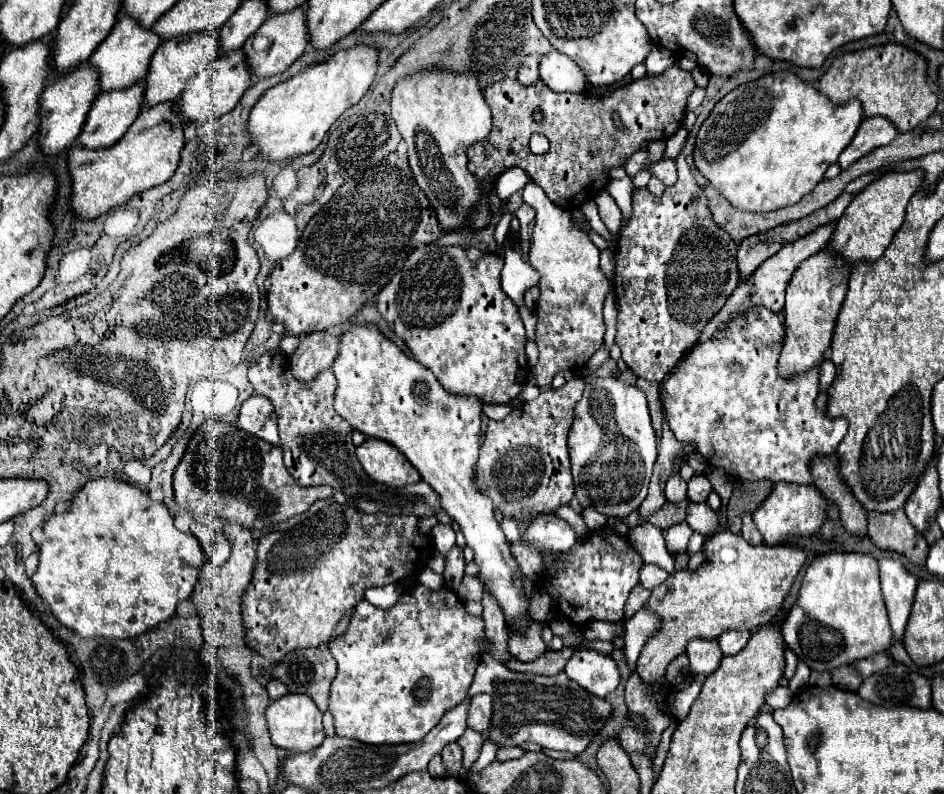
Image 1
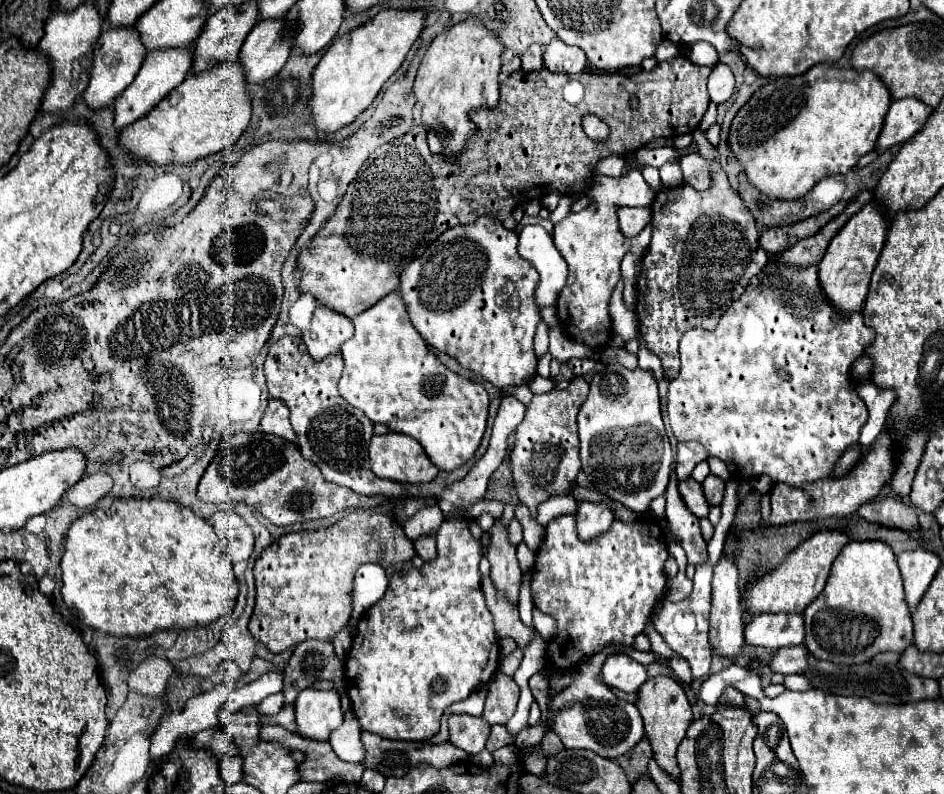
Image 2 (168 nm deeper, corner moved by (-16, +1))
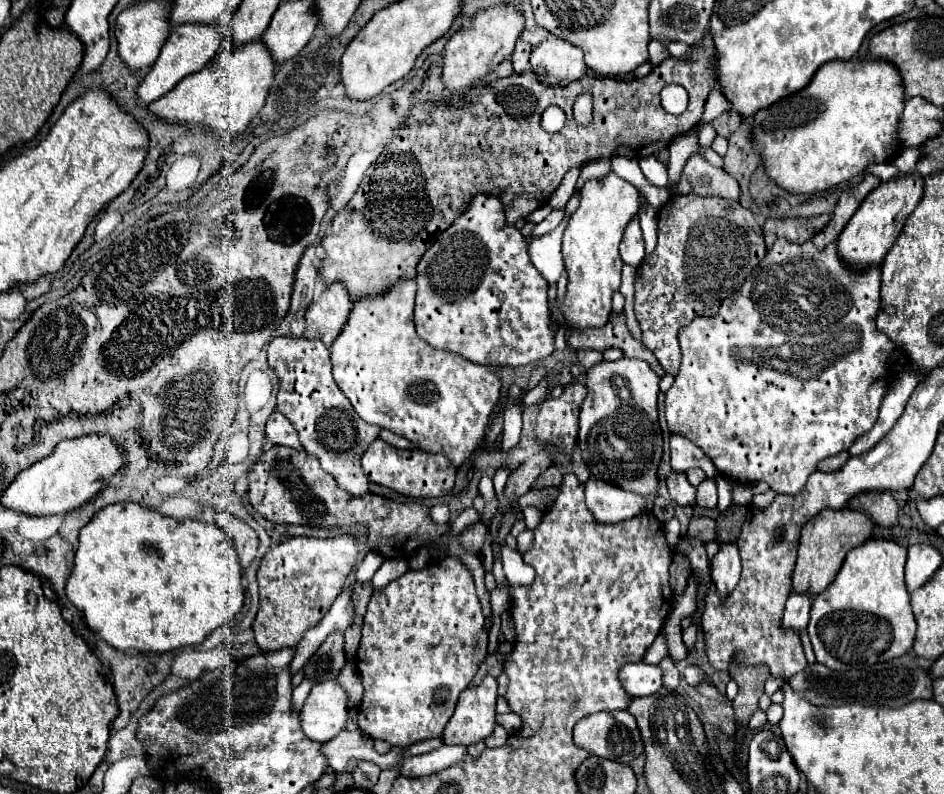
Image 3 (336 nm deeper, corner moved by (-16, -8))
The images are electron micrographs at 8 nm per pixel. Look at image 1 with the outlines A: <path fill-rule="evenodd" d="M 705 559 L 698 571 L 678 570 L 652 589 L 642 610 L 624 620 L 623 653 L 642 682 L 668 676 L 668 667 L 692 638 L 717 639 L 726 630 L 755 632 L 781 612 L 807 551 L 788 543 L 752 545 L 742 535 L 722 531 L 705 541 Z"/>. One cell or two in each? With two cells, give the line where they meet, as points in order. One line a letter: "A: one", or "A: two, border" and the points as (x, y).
A: two, border (645, 607), (651, 609), (661, 623), (660, 629), (641, 648), (634, 664), (635, 670)

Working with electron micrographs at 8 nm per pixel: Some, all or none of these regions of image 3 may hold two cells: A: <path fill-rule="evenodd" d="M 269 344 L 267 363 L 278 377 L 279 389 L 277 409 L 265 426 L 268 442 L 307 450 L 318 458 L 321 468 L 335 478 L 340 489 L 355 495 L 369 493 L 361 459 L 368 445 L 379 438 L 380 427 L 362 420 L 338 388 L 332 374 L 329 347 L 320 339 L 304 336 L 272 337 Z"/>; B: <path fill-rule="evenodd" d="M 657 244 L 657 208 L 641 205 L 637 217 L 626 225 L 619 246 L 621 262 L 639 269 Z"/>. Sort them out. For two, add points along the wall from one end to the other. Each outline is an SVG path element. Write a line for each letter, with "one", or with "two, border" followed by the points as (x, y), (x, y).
A: two, border (276, 409), (295, 429), (303, 448)
B: two, border (638, 216), (644, 240), (645, 254), (643, 262)

